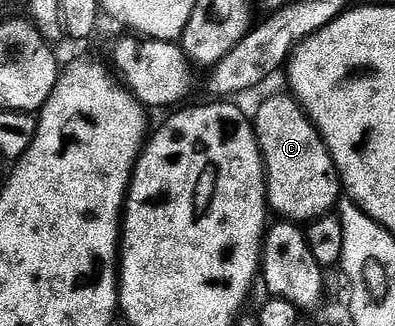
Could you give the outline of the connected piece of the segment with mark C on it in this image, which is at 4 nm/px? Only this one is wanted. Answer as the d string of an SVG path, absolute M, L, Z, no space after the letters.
M293 96L270 97L259 107L258 114L253 114L252 120L262 152L262 164L266 167L266 200L269 208L273 212L275 209L279 218L295 223L309 223L318 217L327 216L340 200L340 178L332 155L306 110Z

